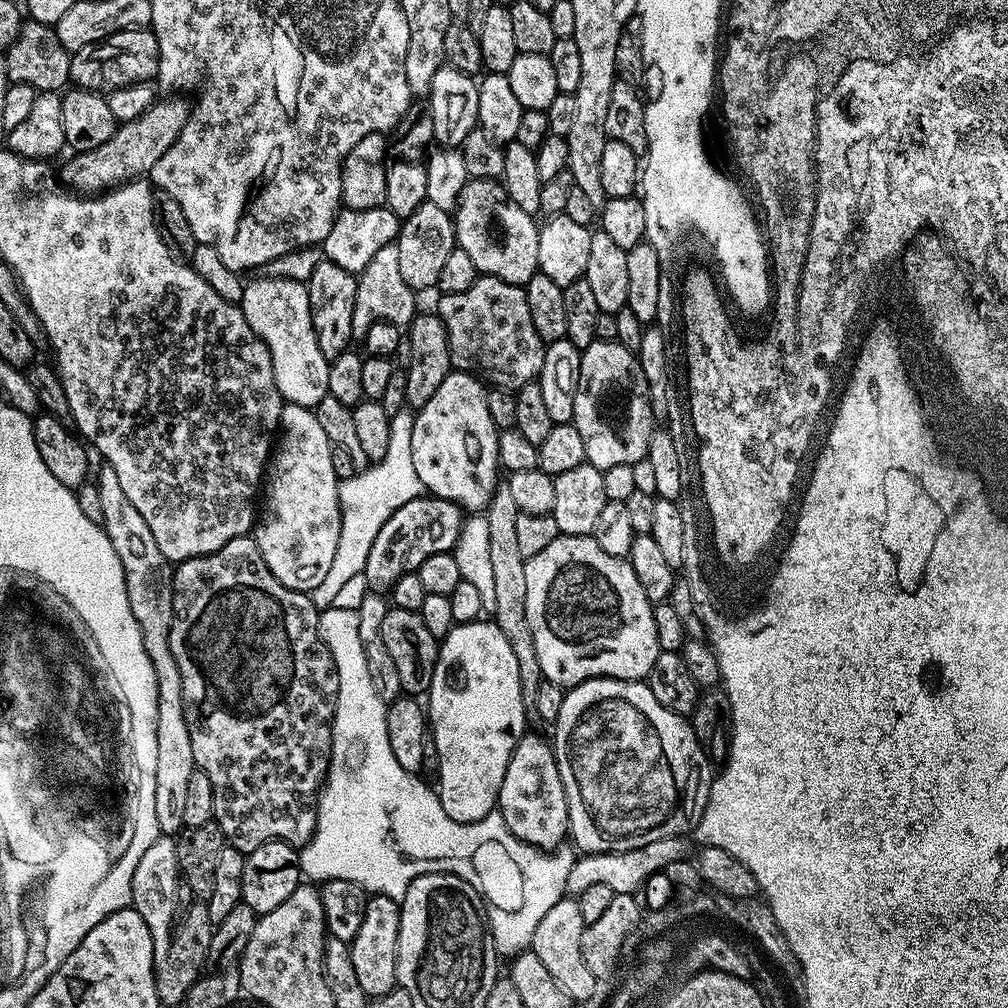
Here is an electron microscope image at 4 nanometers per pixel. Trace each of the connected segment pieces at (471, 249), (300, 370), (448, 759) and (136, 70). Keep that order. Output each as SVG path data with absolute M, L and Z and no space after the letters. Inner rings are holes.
M469 179L460 197L456 199L454 223L457 245L462 250L466 250L466 255L474 261L477 273L486 276L497 276L511 284L523 286L538 270L540 229L537 221L530 214L526 214L526 210L521 210L519 206L514 206L514 202L510 202L510 198L500 180Z
M261 275L260 280L248 280L239 302L239 309L244 313L250 330L259 334L260 340L270 350L270 358L274 366L274 382L278 386L281 397L289 404L315 409L328 395L328 365L330 361L318 350L318 338L314 334L314 326L310 318L310 298L307 283L286 278L274 278Z
M487 619L472 620L469 624L456 624L446 634L446 638L439 641L440 653L434 666L434 678L430 682L426 693L426 715L428 717L428 726L430 729L430 744L434 749L434 756L440 759L440 784L438 783L438 795L442 802L442 810L454 818L454 822L463 824L473 824L486 814L490 814L497 807L500 791L502 790L502 778L506 778L506 766L510 762L510 754L514 754L514 746L526 734L526 721L524 719L524 707L522 706L522 686L518 678L518 658L514 658L514 650L510 650L510 642L506 642L506 634L495 622L486 622Z
M151 27L122 30L105 40L99 40L97 44L71 53L71 57L69 81L77 88L101 94L109 94L132 84L155 81L160 61L158 38L152 33Z

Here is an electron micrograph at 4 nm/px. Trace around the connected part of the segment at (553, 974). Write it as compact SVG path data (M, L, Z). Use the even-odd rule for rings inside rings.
M579 899L559 900L554 902L554 906L550 906L550 911L543 916L542 922L538 922L538 930L534 930L530 949L538 954L538 958L542 958L542 966L550 970L550 978L554 978L554 982L558 982L558 986L562 986L562 990L566 990L566 994L574 1002L590 999L592 991L598 988L598 981L586 967L586 958L582 958L582 934L585 927Z

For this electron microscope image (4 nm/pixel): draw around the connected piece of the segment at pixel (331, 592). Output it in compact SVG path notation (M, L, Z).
M405 410L390 417L390 442L388 452L355 476L338 483L340 499L340 533L338 547L334 550L334 559L326 578L311 590L312 604L318 610L331 608L340 600L344 587L352 579L363 577L366 558L370 558L370 546L374 546L374 538L378 538L378 530L408 500L417 500L425 495L424 484L414 471L414 454L410 450L410 434L412 433L411 411Z

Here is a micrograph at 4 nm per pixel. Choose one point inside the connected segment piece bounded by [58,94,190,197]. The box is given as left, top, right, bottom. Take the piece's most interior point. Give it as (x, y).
(133, 151)

